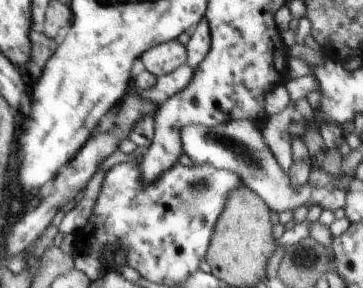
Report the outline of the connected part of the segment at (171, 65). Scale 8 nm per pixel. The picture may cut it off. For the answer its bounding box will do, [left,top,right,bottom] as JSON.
[142,39,187,78]

